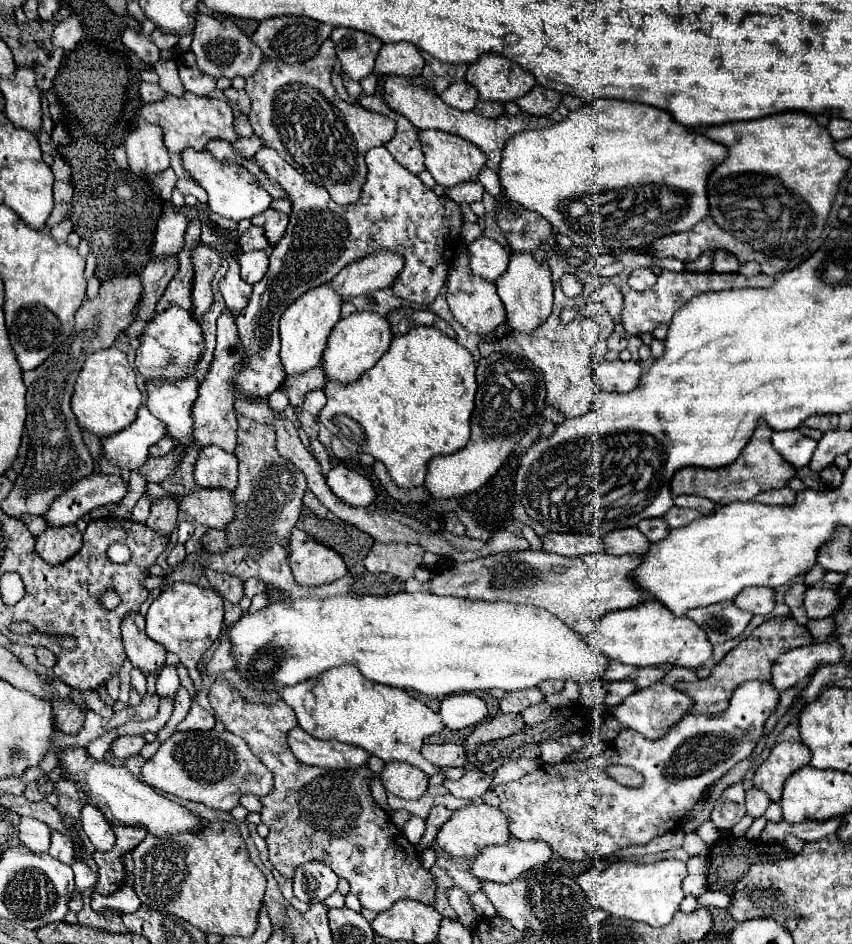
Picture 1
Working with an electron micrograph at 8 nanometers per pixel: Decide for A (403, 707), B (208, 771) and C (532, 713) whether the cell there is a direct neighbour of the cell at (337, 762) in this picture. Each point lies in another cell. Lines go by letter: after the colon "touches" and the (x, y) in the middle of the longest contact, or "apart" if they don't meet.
A: touches (332, 739)
B: apart
C: apart

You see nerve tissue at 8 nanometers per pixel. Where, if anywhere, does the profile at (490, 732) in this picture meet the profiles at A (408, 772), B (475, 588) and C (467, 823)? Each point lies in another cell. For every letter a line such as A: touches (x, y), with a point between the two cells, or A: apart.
A: apart
B: apart
C: apart

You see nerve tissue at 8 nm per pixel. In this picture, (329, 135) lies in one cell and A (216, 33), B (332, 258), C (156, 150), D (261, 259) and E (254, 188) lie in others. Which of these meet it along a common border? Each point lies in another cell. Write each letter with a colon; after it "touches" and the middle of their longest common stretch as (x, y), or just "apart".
A: touches (257, 70)
B: touches (322, 185)
C: apart
D: apart
E: apart

